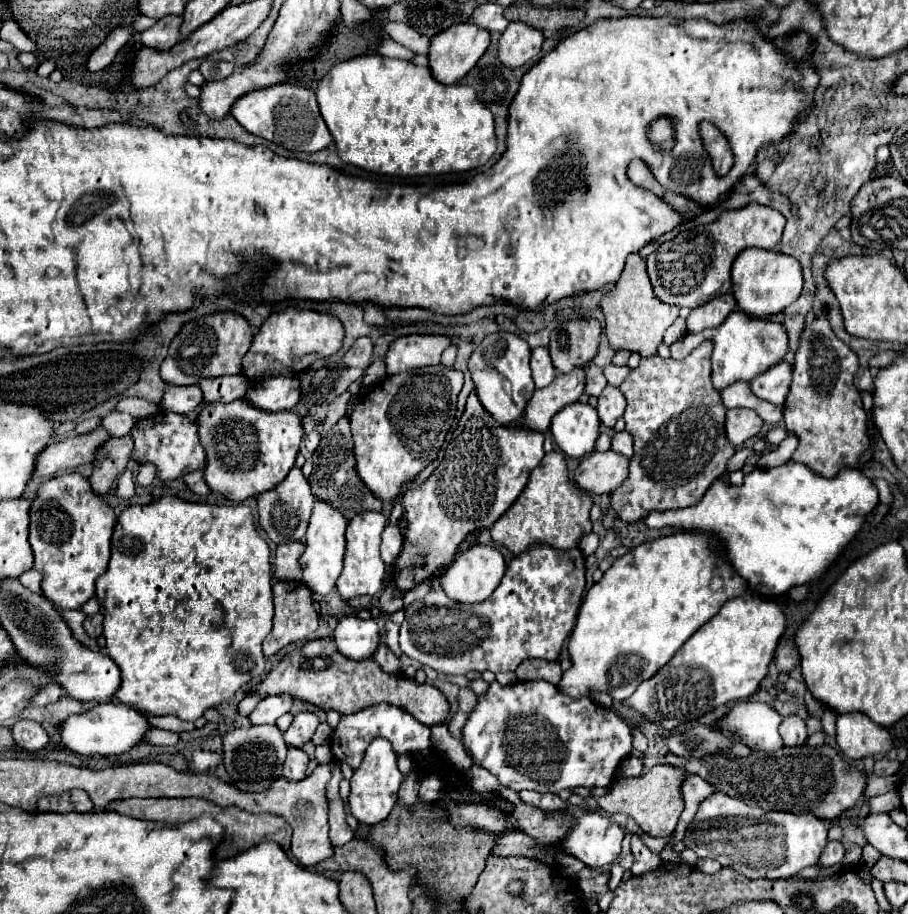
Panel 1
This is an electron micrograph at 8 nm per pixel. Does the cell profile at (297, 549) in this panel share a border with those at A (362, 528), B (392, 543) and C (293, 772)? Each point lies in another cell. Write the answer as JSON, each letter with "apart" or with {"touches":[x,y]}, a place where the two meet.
{"A":"apart","B":"apart","C":"apart"}

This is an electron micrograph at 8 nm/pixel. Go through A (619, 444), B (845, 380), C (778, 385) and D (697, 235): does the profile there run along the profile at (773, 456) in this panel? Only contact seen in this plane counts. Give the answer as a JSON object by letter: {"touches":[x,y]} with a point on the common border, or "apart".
{"A":"apart","B":{"touches":[796,444]},"C":"apart","D":"apart"}

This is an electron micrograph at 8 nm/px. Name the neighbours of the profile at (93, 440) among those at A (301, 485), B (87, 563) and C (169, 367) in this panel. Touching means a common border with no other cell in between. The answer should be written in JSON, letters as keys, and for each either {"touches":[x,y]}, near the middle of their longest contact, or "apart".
{"A":"apart","B":{"touches":[60,472]},"C":"apart"}

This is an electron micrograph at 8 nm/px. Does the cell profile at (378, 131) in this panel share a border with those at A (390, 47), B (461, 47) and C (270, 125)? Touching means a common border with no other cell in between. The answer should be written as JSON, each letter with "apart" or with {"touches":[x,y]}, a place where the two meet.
{"A":{"touches":[394,57]},"B":{"touches":[438,80]},"C":{"touches":[322,116]}}

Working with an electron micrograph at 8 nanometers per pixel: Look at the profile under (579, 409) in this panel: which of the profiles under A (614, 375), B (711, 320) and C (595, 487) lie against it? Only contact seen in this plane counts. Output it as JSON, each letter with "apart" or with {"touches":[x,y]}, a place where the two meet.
{"A":"apart","B":"apart","C":{"touches":[588,454]}}

